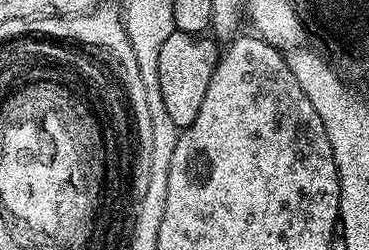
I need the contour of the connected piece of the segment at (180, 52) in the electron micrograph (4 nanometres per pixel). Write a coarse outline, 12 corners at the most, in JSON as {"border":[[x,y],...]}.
{"border":[[176,29],[157,56],[175,126],[197,120],[220,53],[216,39]]}

